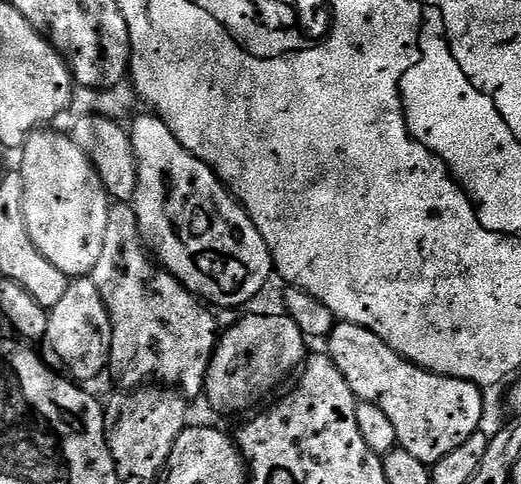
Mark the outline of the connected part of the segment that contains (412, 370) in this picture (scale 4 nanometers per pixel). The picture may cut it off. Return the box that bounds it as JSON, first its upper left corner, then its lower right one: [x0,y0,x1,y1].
[331,321,486,466]

